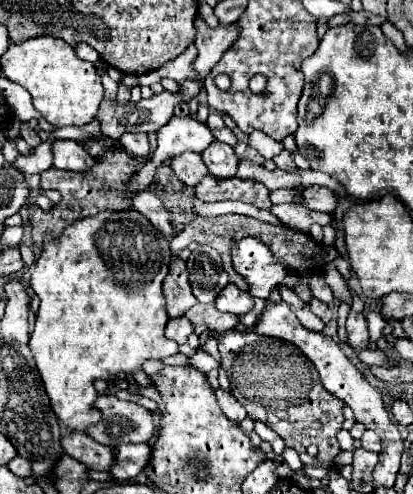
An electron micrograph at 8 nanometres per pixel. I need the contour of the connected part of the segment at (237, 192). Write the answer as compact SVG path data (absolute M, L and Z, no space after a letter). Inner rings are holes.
M205 176L197 186L195 186L195 196L201 202L217 202L217 200L241 200L249 202L257 208L269 210L273 204L269 200L269 190L251 180L239 180L239 178L229 178L229 180L213 180L213 176Z

